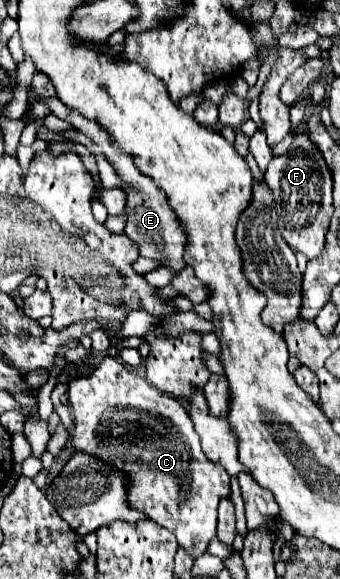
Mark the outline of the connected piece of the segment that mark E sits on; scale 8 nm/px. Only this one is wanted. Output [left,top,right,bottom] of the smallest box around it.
[44,98,188,270]

